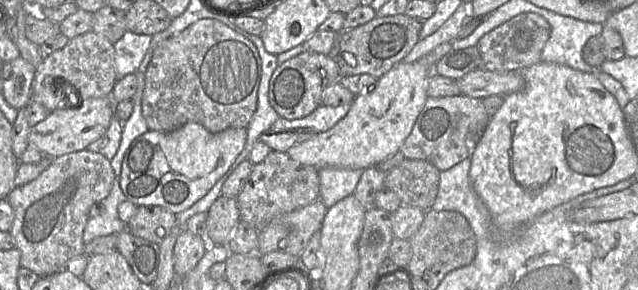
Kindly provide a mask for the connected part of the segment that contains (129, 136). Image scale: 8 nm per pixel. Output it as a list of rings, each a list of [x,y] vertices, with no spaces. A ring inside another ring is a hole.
[[[154,50],[147,51],[138,71],[135,73],[137,76],[137,89],[130,98],[133,102],[133,111],[130,117],[123,123],[119,148],[115,156],[110,160],[115,178],[120,177],[121,165],[126,150],[138,136],[149,130],[142,115],[142,95],[145,86],[145,72],[153,56],[153,52]]]

